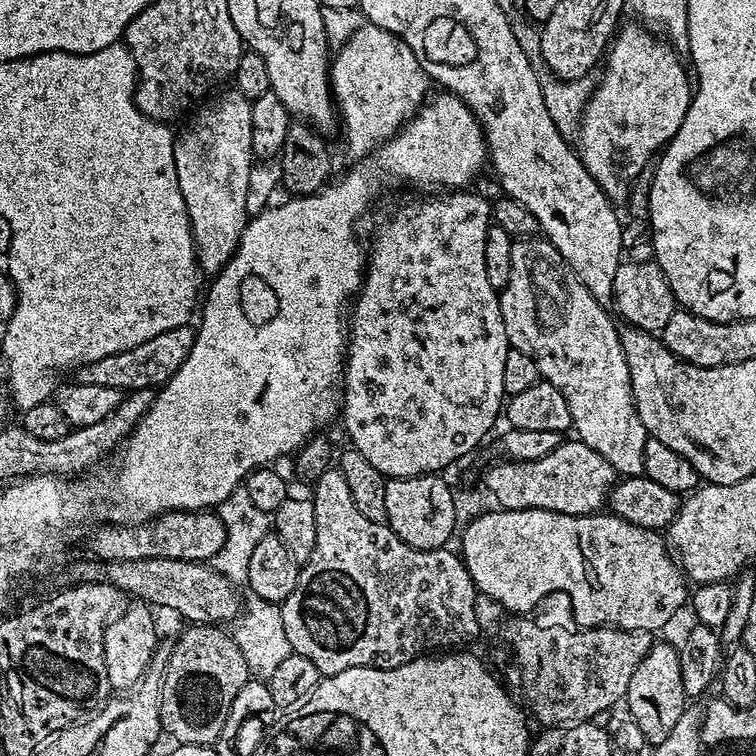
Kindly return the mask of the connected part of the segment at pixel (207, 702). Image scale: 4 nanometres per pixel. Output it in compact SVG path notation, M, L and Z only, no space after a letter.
M192 624L177 638L176 645L171 645L168 662L164 666L164 681L160 684L160 726L167 735L169 732L173 736L176 744L215 745L216 739L222 734L222 726L226 726L226 718L230 714L230 706L234 706L234 698L238 695L238 690L242 690L242 686L246 686L246 682L250 678L244 653L245 649L234 642L231 631L215 624Z

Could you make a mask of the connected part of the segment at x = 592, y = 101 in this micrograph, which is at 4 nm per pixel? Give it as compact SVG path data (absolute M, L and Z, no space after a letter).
M625 23L615 33L602 64L604 73L601 74L600 80L598 76L598 83L592 89L592 97L589 98L584 108L584 116L578 125L580 161L586 166L594 182L598 182L600 189L613 202L627 201L632 184L642 173L642 168L652 162L657 153L672 141L674 134L678 134L694 95L694 84L690 79L689 69L686 64L684 69L684 64L676 53L679 51L655 31L639 23L631 23Z

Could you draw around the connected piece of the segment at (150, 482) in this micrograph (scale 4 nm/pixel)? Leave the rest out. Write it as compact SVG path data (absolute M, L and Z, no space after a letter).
M451 94L433 95L421 107L420 111L404 123L396 135L392 136L385 144L381 144L371 156L353 163L352 169L335 182L329 182L319 192L309 196L292 196L285 204L273 203L249 219L244 227L242 238L238 242L236 252L226 262L226 266L215 276L211 277L208 288L208 297L203 297L202 307L198 312L200 324L195 325L196 337L190 349L189 357L176 373L155 393L148 413L136 424L136 428L122 445L124 457L116 468L116 481L109 486L108 492L112 500L124 508L128 508L131 517L151 518L162 512L199 512L212 510L221 504L223 500L237 491L243 485L244 479L256 468L275 465L279 456L291 457L307 440L312 439L332 419L339 417L342 412L341 384L344 379L344 366L346 363L346 305L350 298L355 297L360 291L360 285L364 282L364 270L366 267L366 248L360 245L356 237L356 223L360 215L368 208L368 203L380 192L380 180L388 184L417 184L420 188L436 188L432 190L464 190L468 184L483 168L489 159L488 143L484 140L484 129L480 127L476 116L457 96Z

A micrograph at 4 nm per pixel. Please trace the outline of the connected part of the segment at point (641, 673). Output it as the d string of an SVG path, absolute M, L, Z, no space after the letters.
M653 643L642 662L638 662L638 670L634 670L633 676L630 677L626 703L630 714L634 714L634 722L638 722L642 734L646 734L646 738L654 746L670 735L670 730L674 730L686 707L680 653L675 643Z

